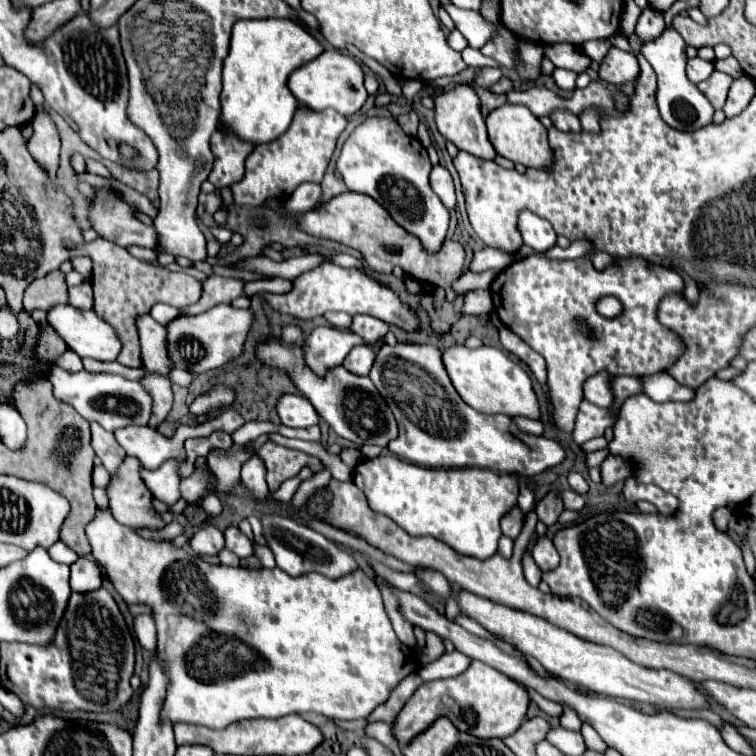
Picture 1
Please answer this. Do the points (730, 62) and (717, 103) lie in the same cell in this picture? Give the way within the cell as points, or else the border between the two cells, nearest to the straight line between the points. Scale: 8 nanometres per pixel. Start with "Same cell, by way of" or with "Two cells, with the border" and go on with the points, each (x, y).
Two cells, with the border (715, 70), (726, 72), (728, 75), (735, 77), (735, 79)

